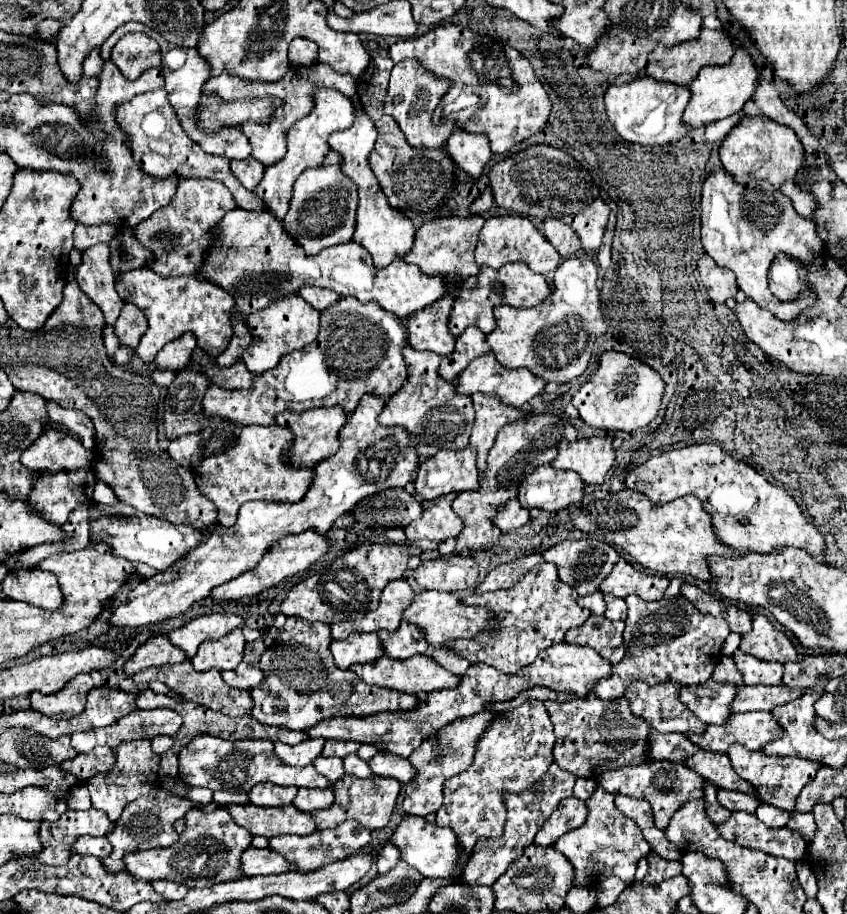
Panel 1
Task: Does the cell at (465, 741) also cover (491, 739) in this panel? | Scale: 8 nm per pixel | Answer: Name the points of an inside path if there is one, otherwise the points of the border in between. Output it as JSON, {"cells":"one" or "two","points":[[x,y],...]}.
{"cells":"two","points":[[450,778],[464,773],[472,765],[480,734],[483,734],[484,730],[487,730],[488,726],[491,725],[491,721],[495,719],[495,713]]}

